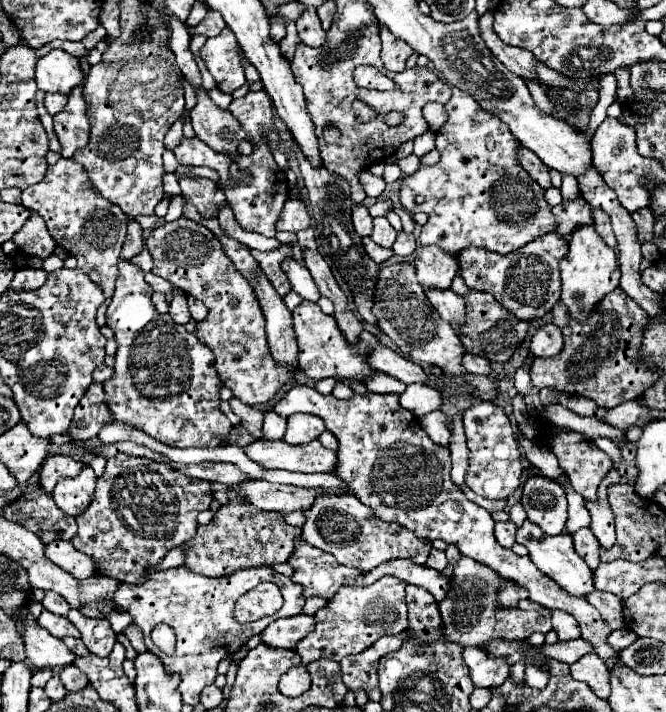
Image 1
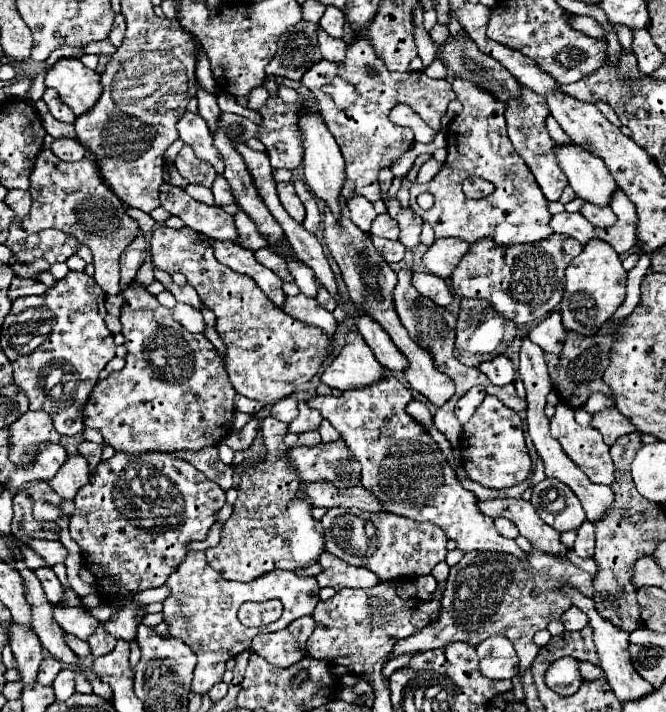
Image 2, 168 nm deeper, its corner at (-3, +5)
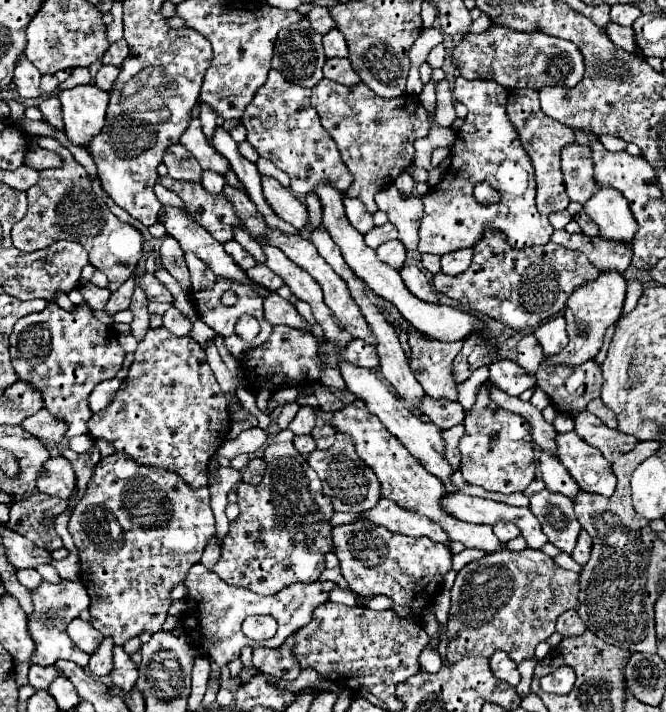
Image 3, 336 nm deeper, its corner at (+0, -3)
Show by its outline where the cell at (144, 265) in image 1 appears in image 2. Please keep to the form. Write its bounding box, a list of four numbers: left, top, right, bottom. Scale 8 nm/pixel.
[136,261,154,285]

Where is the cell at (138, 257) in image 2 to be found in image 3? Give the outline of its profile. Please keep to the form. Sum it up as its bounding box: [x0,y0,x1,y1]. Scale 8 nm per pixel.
[105,277,135,317]

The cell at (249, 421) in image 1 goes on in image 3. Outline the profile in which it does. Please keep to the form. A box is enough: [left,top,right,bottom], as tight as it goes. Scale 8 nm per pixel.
[213,429,333,595]

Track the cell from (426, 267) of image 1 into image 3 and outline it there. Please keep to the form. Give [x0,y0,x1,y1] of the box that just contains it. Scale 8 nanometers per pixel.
[441,249,473,275]

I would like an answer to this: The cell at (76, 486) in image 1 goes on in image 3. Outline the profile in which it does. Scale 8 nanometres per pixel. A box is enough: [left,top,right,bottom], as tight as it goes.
[37,457,75,499]

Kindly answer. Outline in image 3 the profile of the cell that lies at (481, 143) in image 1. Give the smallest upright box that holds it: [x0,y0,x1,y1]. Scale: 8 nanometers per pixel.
[419,77,555,255]

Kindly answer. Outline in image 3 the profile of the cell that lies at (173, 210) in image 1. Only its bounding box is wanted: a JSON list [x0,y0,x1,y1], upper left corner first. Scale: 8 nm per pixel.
[161,237,191,291]

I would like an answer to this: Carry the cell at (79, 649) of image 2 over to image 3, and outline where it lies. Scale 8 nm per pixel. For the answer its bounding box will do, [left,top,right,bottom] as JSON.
[27,579,89,667]

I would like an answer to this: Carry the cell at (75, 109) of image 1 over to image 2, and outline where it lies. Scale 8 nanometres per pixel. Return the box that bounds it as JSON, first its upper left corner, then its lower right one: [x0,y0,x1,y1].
[50,137,86,161]

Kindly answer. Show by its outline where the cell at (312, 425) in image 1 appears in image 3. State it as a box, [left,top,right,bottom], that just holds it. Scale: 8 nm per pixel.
[289,407,315,435]

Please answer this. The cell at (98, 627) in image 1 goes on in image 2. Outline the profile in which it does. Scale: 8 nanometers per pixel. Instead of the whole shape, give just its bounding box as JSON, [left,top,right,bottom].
[88,623,116,657]

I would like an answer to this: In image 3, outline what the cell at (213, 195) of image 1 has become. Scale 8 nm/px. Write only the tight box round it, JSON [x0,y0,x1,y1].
[163,143,201,181]

